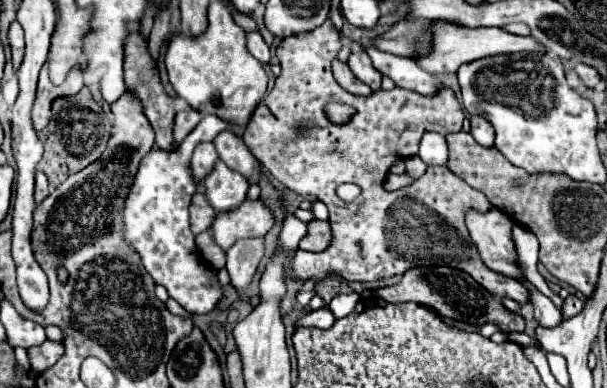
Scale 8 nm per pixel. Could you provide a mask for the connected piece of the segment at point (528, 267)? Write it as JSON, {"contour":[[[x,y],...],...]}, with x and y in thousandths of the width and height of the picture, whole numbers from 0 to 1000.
{"contour":[[[847,575],[843,611],[847,611],[850,652],[853,652],[853,688],[860,693],[860,704],[867,714],[873,714],[873,729],[880,729],[890,750],[896,750],[926,796],[926,771],[906,750],[896,714],[886,704],[886,688],[883,688],[886,683],[886,616],[867,585],[860,585],[853,575]]]}

